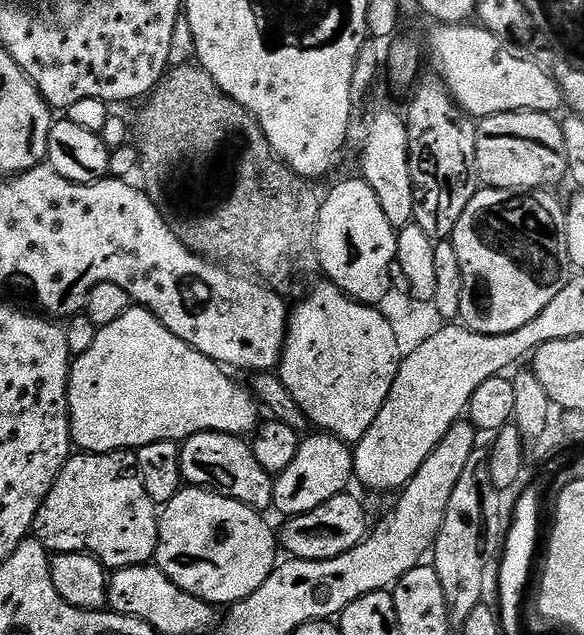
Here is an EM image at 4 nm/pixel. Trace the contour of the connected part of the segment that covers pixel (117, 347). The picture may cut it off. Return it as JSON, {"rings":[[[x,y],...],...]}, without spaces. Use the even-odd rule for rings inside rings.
{"rings":[[[131,308],[123,316],[119,316],[119,320],[115,320],[115,324],[100,327],[95,336],[95,344],[91,344],[91,348],[87,348],[87,352],[78,354],[72,359],[69,367],[69,419],[71,420],[73,445],[78,451],[87,454],[115,454],[118,452],[136,452],[141,446],[149,445],[155,441],[171,441],[180,444],[186,438],[208,430],[238,436],[252,435],[259,425],[258,403],[246,387],[244,390],[235,379],[228,378],[224,373],[228,374],[218,363],[203,356],[195,348],[191,348],[183,340],[179,340],[179,336],[175,336],[170,330],[163,328],[163,324],[151,311],[144,308]]]}

